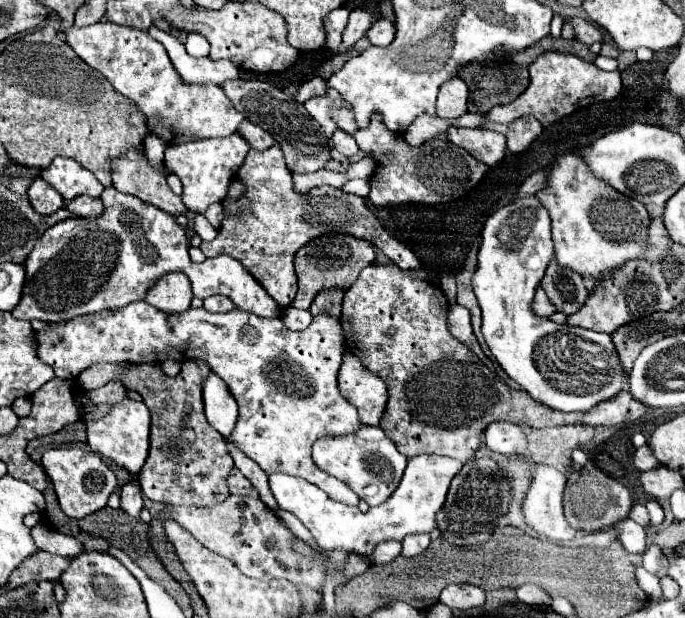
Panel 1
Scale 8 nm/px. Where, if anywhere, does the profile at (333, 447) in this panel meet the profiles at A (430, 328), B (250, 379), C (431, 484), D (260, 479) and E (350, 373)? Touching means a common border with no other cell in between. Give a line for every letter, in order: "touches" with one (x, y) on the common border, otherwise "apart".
A: touches (393, 442)
B: touches (329, 473)
C: touches (396, 487)
D: apart
E: touches (369, 425)

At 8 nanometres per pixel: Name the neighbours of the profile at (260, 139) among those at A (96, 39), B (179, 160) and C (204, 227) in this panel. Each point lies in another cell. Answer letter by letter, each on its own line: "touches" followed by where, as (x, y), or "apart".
A: touches (240, 124)
B: touches (244, 139)
C: apart

